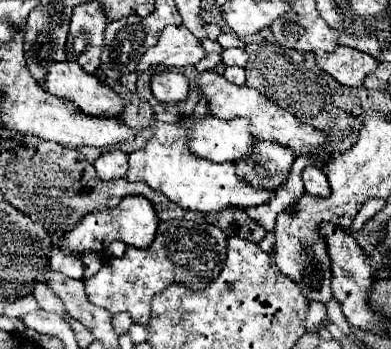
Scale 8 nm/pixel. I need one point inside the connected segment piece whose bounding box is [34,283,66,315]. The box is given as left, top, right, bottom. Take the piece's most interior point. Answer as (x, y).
(46, 299)

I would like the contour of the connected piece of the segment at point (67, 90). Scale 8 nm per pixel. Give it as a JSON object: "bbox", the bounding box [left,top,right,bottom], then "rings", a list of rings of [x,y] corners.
{"bbox":[44,61,124,117],"rings":[[[56,61],[48,65],[48,73],[44,79],[44,89],[64,101],[72,101],[82,113],[94,115],[94,117],[116,117],[120,109],[124,109],[124,101],[118,93],[114,93],[110,87],[104,87],[94,75],[88,75],[80,65],[72,61]]]}

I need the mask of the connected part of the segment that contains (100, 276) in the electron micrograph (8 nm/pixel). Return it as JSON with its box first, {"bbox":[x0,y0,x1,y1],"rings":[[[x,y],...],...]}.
{"bbox":[82,219,226,325],"rings":[[[172,219],[158,223],[156,239],[150,247],[126,247],[126,253],[122,257],[110,257],[96,275],[84,277],[82,281],[92,305],[108,309],[112,315],[124,311],[132,317],[132,323],[148,325],[150,301],[158,291],[166,289],[172,283],[182,283],[190,289],[202,289],[220,275],[224,261],[226,235],[222,229],[208,223]]]}

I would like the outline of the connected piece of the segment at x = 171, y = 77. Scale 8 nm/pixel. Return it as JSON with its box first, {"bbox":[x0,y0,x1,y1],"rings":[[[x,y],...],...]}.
{"bbox":[150,71,188,103],"rings":[[[158,71],[150,79],[154,97],[162,103],[178,103],[188,97],[188,79],[178,71]]]}

